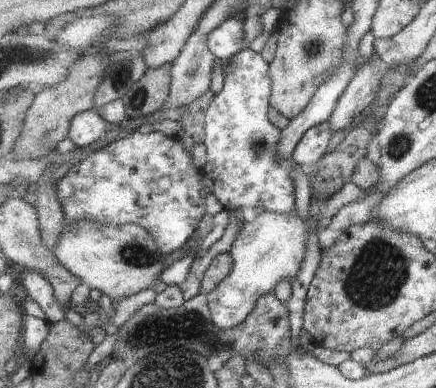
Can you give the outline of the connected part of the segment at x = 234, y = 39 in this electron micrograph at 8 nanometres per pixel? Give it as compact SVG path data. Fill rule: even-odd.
M242 16L226 20L209 39L210 49L216 57L224 61L231 60L246 50L246 29Z

